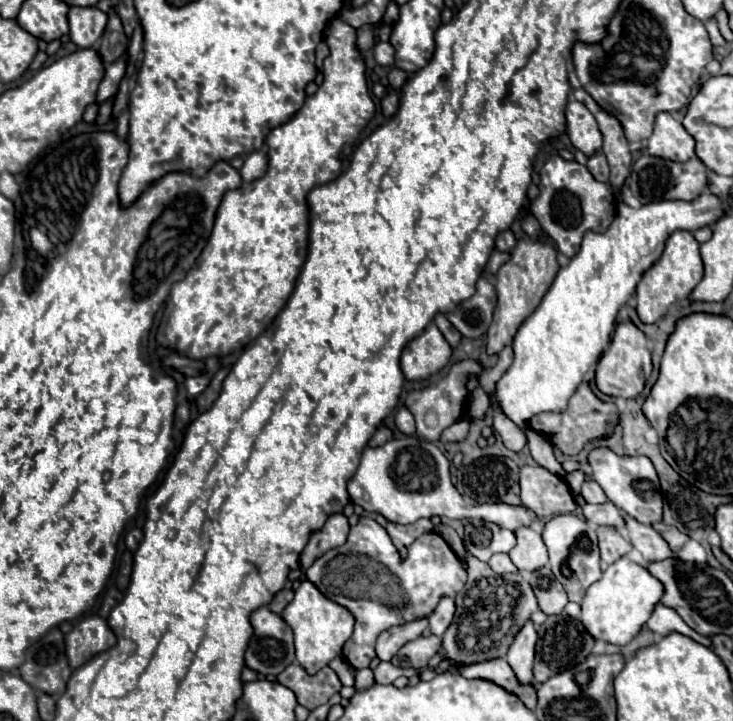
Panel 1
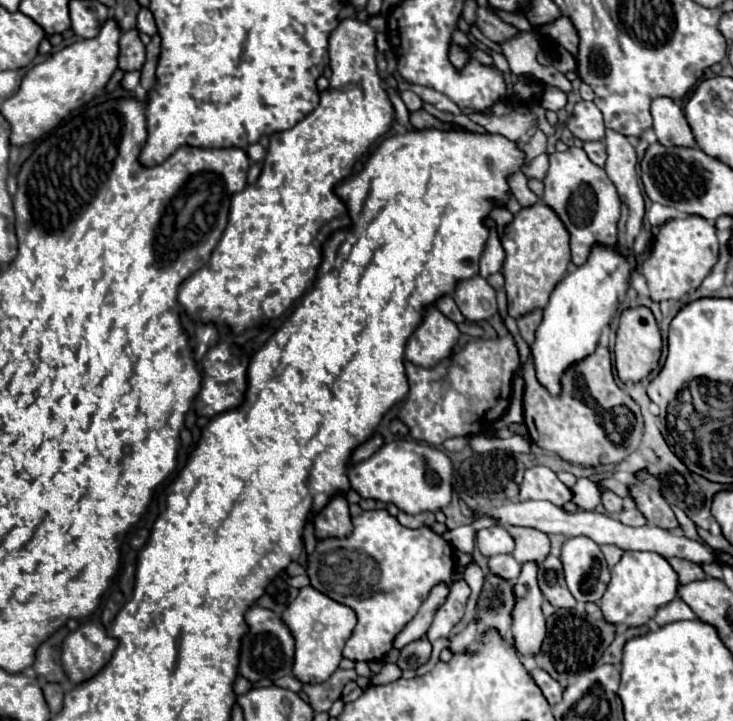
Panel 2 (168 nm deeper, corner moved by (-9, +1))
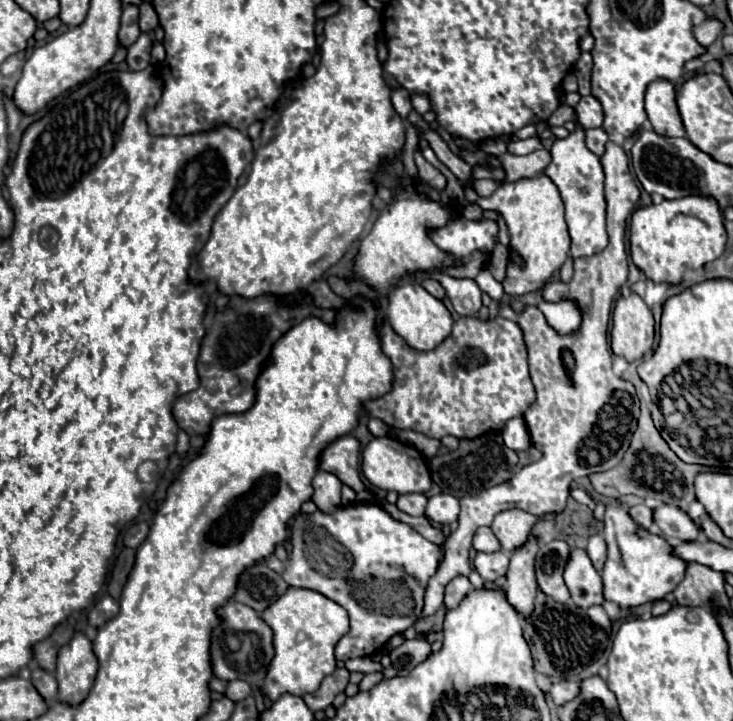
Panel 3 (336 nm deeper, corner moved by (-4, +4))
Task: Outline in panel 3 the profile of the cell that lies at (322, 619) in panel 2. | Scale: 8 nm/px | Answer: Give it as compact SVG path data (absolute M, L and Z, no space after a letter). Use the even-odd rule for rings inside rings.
M289 588L277 602L261 612L261 618L273 628L275 658L269 666L261 690L277 700L283 692L303 696L315 692L321 680L335 670L335 644L349 630L349 614L337 602L307 588Z

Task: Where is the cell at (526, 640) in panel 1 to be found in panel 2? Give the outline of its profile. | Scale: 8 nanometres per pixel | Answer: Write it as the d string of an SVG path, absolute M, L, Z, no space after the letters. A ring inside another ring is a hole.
M534 561L524 563L522 573L518 575L516 583L512 585L512 591L514 591L514 597L516 597L516 603L512 607L512 639L514 639L514 645L516 645L516 649L520 651L522 657L534 657L540 651L542 639L546 637L546 619L544 619L542 609L540 609L544 595L538 587L536 571L538 571L538 565Z

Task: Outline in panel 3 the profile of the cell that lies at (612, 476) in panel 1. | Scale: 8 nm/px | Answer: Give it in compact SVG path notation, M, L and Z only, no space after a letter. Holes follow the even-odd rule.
M663 504L653 510L653 522L657 530L671 540L695 540L699 534L699 528L693 524L693 520L677 506Z

